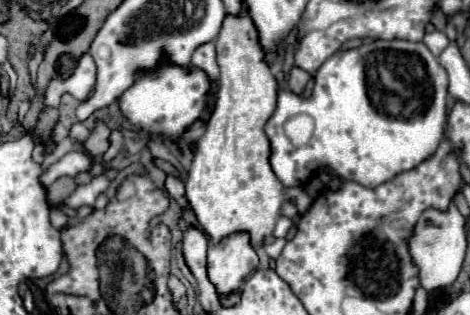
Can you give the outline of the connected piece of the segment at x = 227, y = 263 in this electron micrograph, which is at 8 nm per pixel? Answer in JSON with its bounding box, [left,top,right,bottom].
[208,231,258,295]

